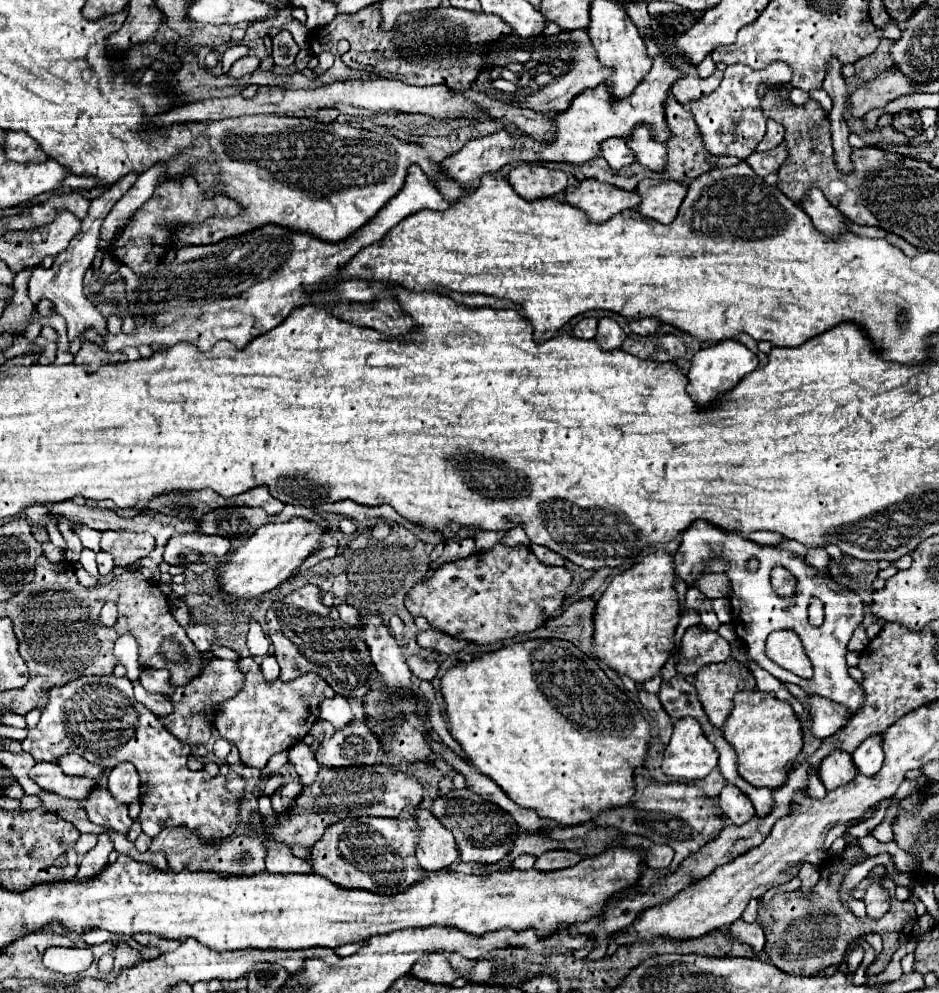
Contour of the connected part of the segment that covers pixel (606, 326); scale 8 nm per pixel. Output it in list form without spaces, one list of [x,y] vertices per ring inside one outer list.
[[[605,316],[605,318],[599,320],[599,328],[597,328],[595,340],[601,344],[601,348],[613,350],[613,348],[619,348],[621,346],[621,342],[625,340],[625,334],[623,334],[623,330],[617,324],[615,318]]]

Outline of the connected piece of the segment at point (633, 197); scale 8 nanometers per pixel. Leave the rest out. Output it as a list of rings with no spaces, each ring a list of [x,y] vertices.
[[[587,178],[577,186],[565,190],[567,204],[583,210],[591,222],[605,222],[611,216],[637,208],[641,198],[637,192],[627,192],[623,188],[597,182],[595,178]]]

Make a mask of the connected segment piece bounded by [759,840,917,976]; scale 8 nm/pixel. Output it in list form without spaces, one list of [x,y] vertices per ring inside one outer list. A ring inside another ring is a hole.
[[[849,840],[851,852],[839,854],[837,858],[829,858],[827,862],[821,864],[821,880],[817,882],[813,896],[803,898],[799,892],[779,892],[771,898],[767,906],[759,906],[759,924],[765,928],[767,944],[765,952],[769,954],[769,960],[773,966],[787,974],[801,974],[801,976],[811,976],[821,972],[827,966],[837,966],[843,958],[843,952],[851,940],[855,940],[861,934],[877,932],[881,936],[887,936],[887,964],[893,956],[893,952],[911,940],[913,936],[913,926],[917,922],[915,906],[911,902],[899,902],[895,900],[895,884],[887,884],[889,898],[891,898],[891,908],[889,912],[875,920],[875,918],[857,918],[847,906],[841,904],[837,896],[837,888],[843,880],[843,870],[855,864],[855,856],[863,854],[855,846],[855,840]],[[827,872],[827,874],[825,874]]]

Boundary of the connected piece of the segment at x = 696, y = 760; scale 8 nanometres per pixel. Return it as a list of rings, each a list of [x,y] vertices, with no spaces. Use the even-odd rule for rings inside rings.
[[[679,718],[673,724],[673,736],[663,756],[663,772],[677,780],[705,778],[717,766],[717,750],[703,736],[695,718]]]

